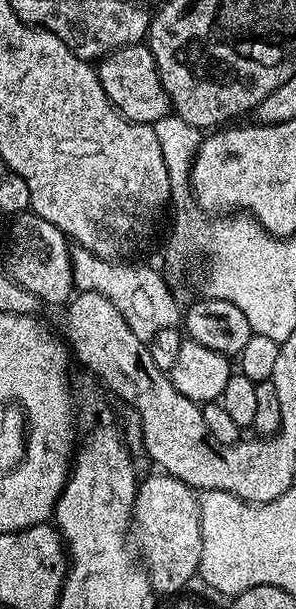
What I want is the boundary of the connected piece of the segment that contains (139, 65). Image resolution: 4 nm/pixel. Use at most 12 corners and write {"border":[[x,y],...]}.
{"border":[[146,44],[98,62],[105,95],[142,125],[172,112]]}

